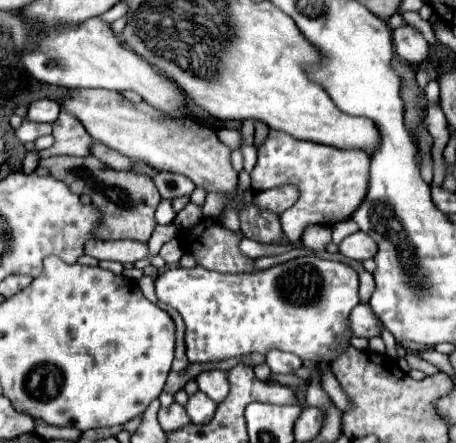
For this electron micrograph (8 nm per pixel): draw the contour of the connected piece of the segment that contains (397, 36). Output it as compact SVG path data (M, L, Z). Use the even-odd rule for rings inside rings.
M412 26L396 28L394 30L394 48L400 60L408 62L410 66L420 66L428 54L430 54L430 44L424 40L424 36L414 30Z

